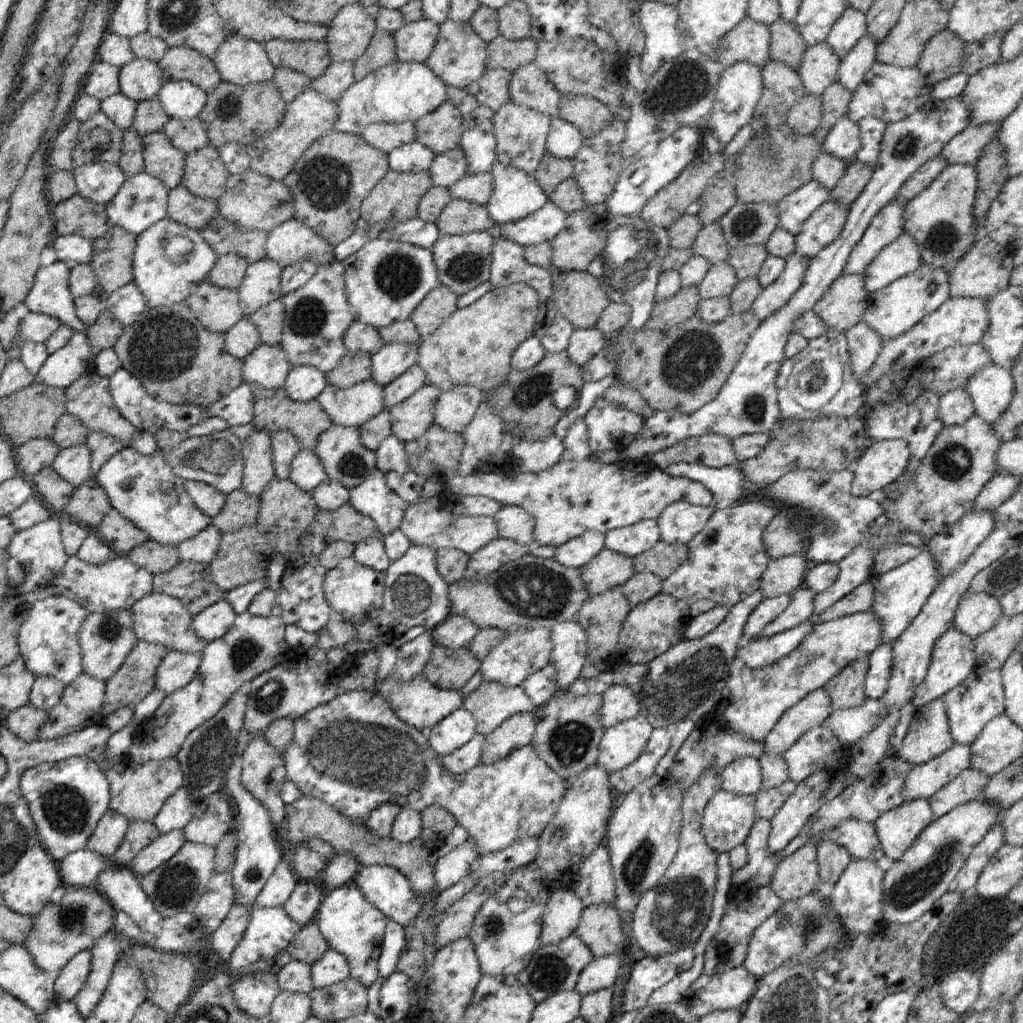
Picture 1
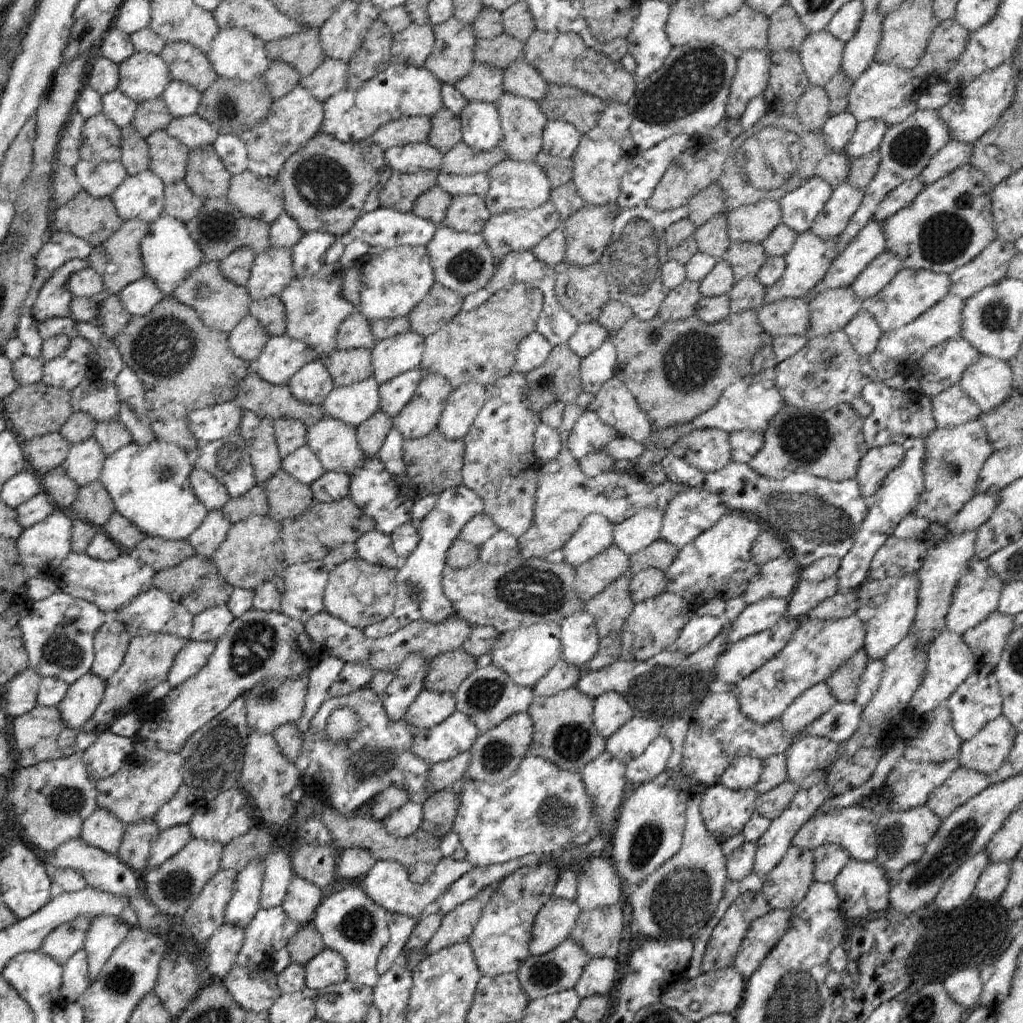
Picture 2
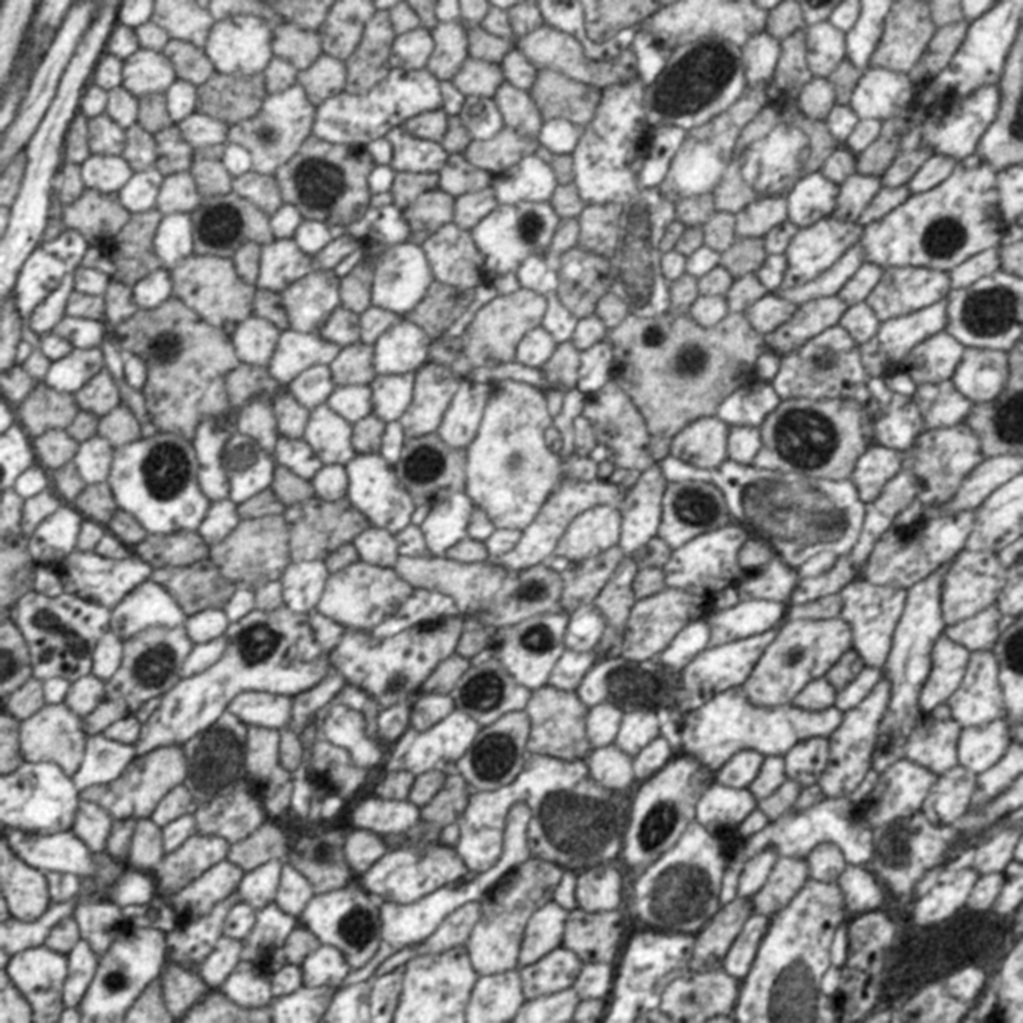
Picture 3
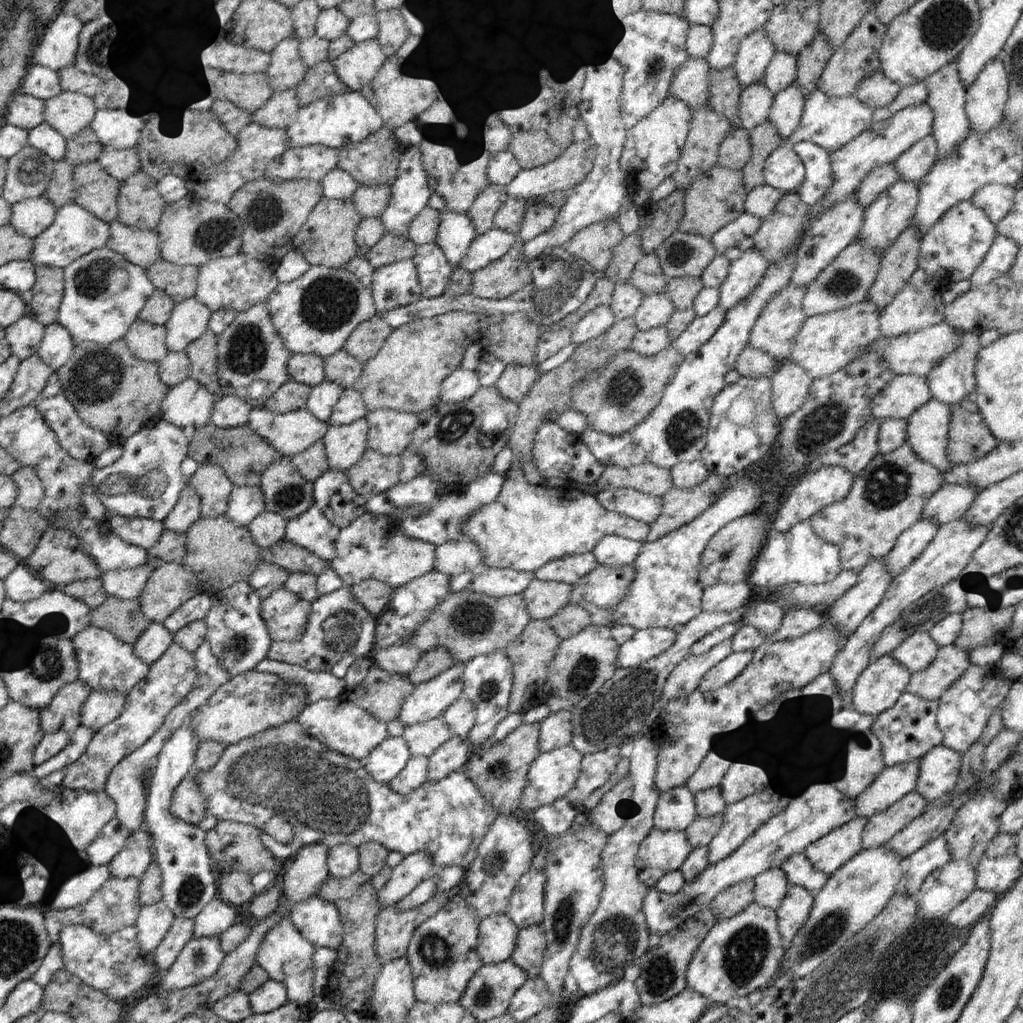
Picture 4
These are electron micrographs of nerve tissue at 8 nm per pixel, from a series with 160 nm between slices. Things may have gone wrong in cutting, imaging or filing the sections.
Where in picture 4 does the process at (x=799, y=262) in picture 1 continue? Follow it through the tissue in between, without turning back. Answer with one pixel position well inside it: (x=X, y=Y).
(x=703, y=329)

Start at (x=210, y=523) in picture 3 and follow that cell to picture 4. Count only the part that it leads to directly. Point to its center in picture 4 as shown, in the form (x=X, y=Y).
(x=123, y=583)

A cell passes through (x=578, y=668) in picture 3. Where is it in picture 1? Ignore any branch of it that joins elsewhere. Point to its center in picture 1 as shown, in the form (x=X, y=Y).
(x=540, y=686)

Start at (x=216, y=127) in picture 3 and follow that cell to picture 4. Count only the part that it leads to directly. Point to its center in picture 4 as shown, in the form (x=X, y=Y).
(x=121, y=163)

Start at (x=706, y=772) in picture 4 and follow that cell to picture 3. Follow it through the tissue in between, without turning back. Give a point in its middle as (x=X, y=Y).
(x=818, y=695)

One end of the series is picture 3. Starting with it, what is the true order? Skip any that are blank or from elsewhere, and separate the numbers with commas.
3, 2, 1, 4

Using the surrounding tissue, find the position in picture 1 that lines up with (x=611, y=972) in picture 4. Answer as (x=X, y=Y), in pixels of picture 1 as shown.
(x=676, y=944)

